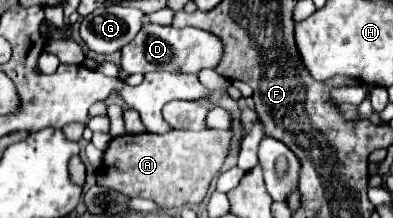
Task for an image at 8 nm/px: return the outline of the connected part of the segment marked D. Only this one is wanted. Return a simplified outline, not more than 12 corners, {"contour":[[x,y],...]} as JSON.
{"contour":[[145,24],[121,50],[125,74],[215,70],[223,42]]}

